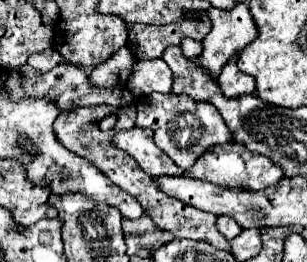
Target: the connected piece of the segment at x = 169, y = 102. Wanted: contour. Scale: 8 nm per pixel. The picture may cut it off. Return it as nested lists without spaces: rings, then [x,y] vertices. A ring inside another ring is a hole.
[[[150,93],[138,101],[138,127],[150,127],[154,131],[154,143],[182,169],[194,165],[194,161],[214,145],[232,141],[230,129],[218,111],[204,101],[194,101],[188,95],[176,93]]]

